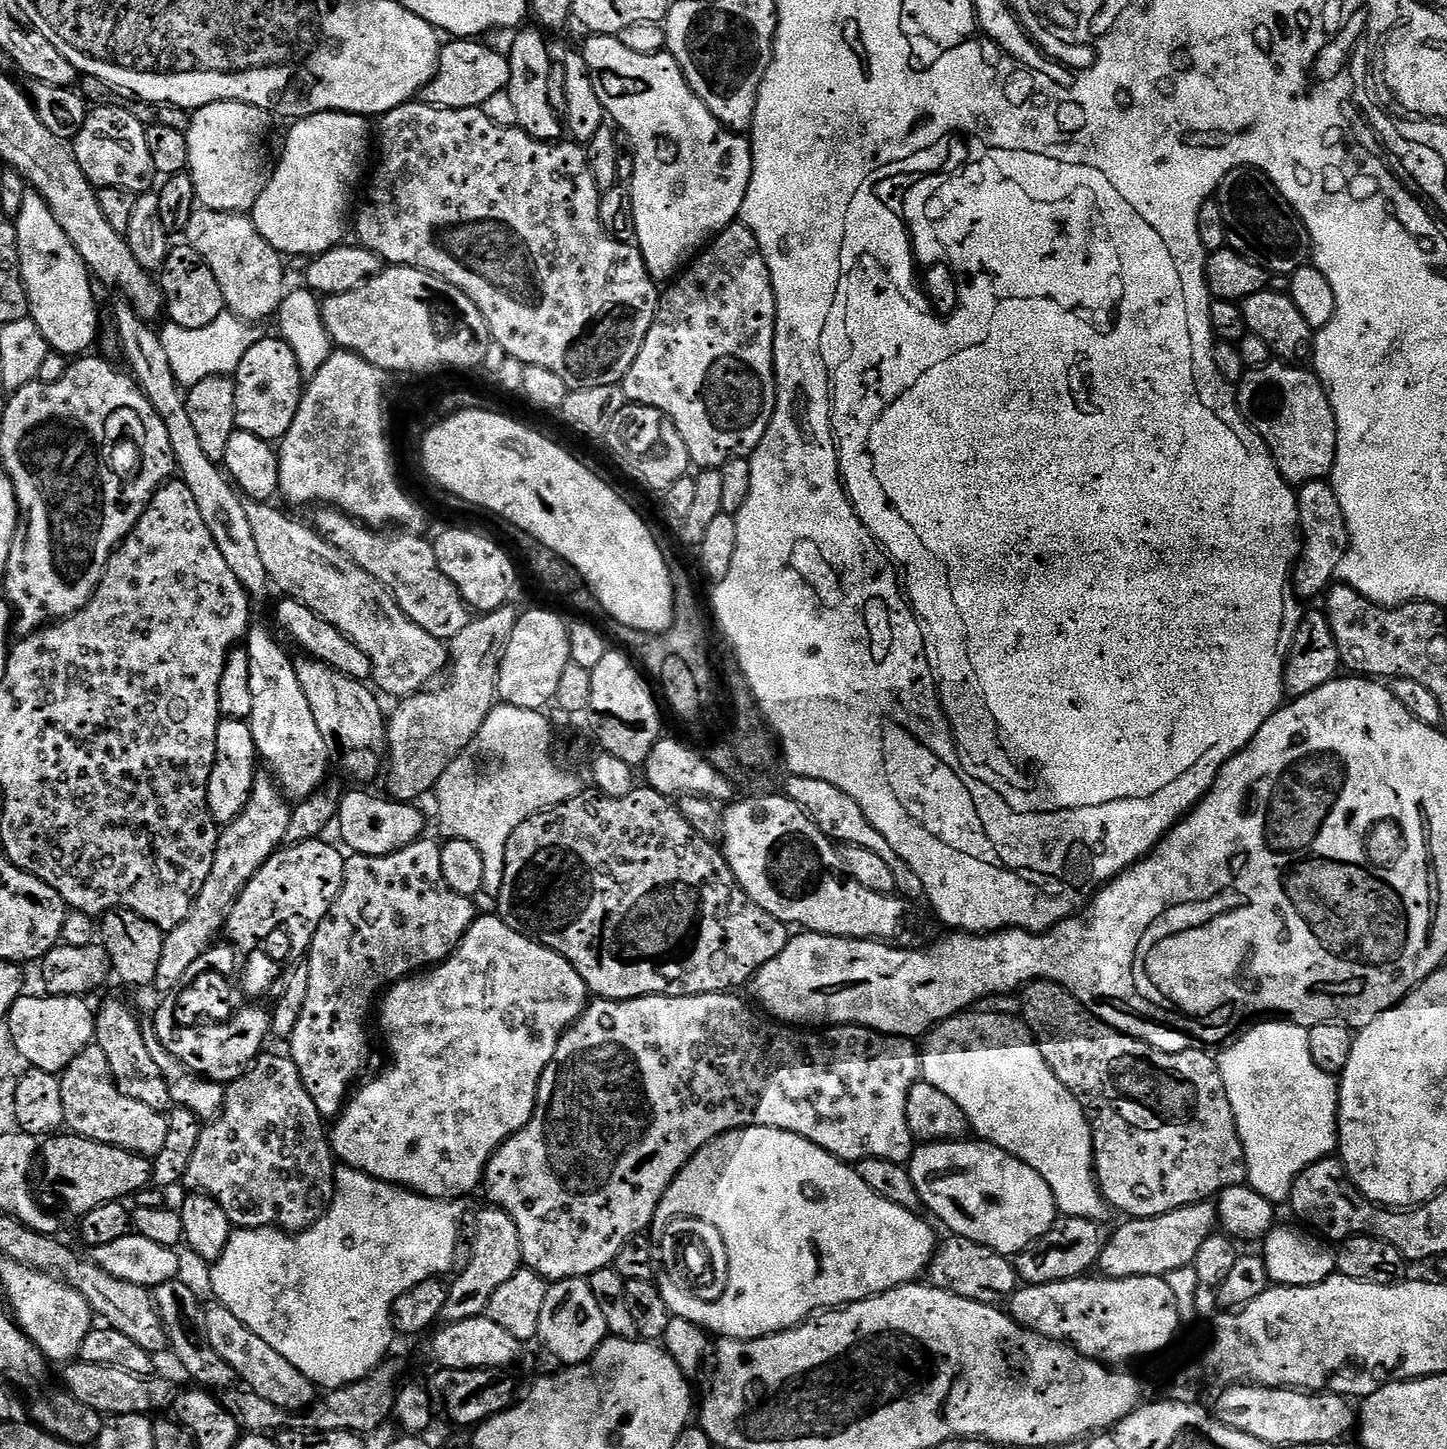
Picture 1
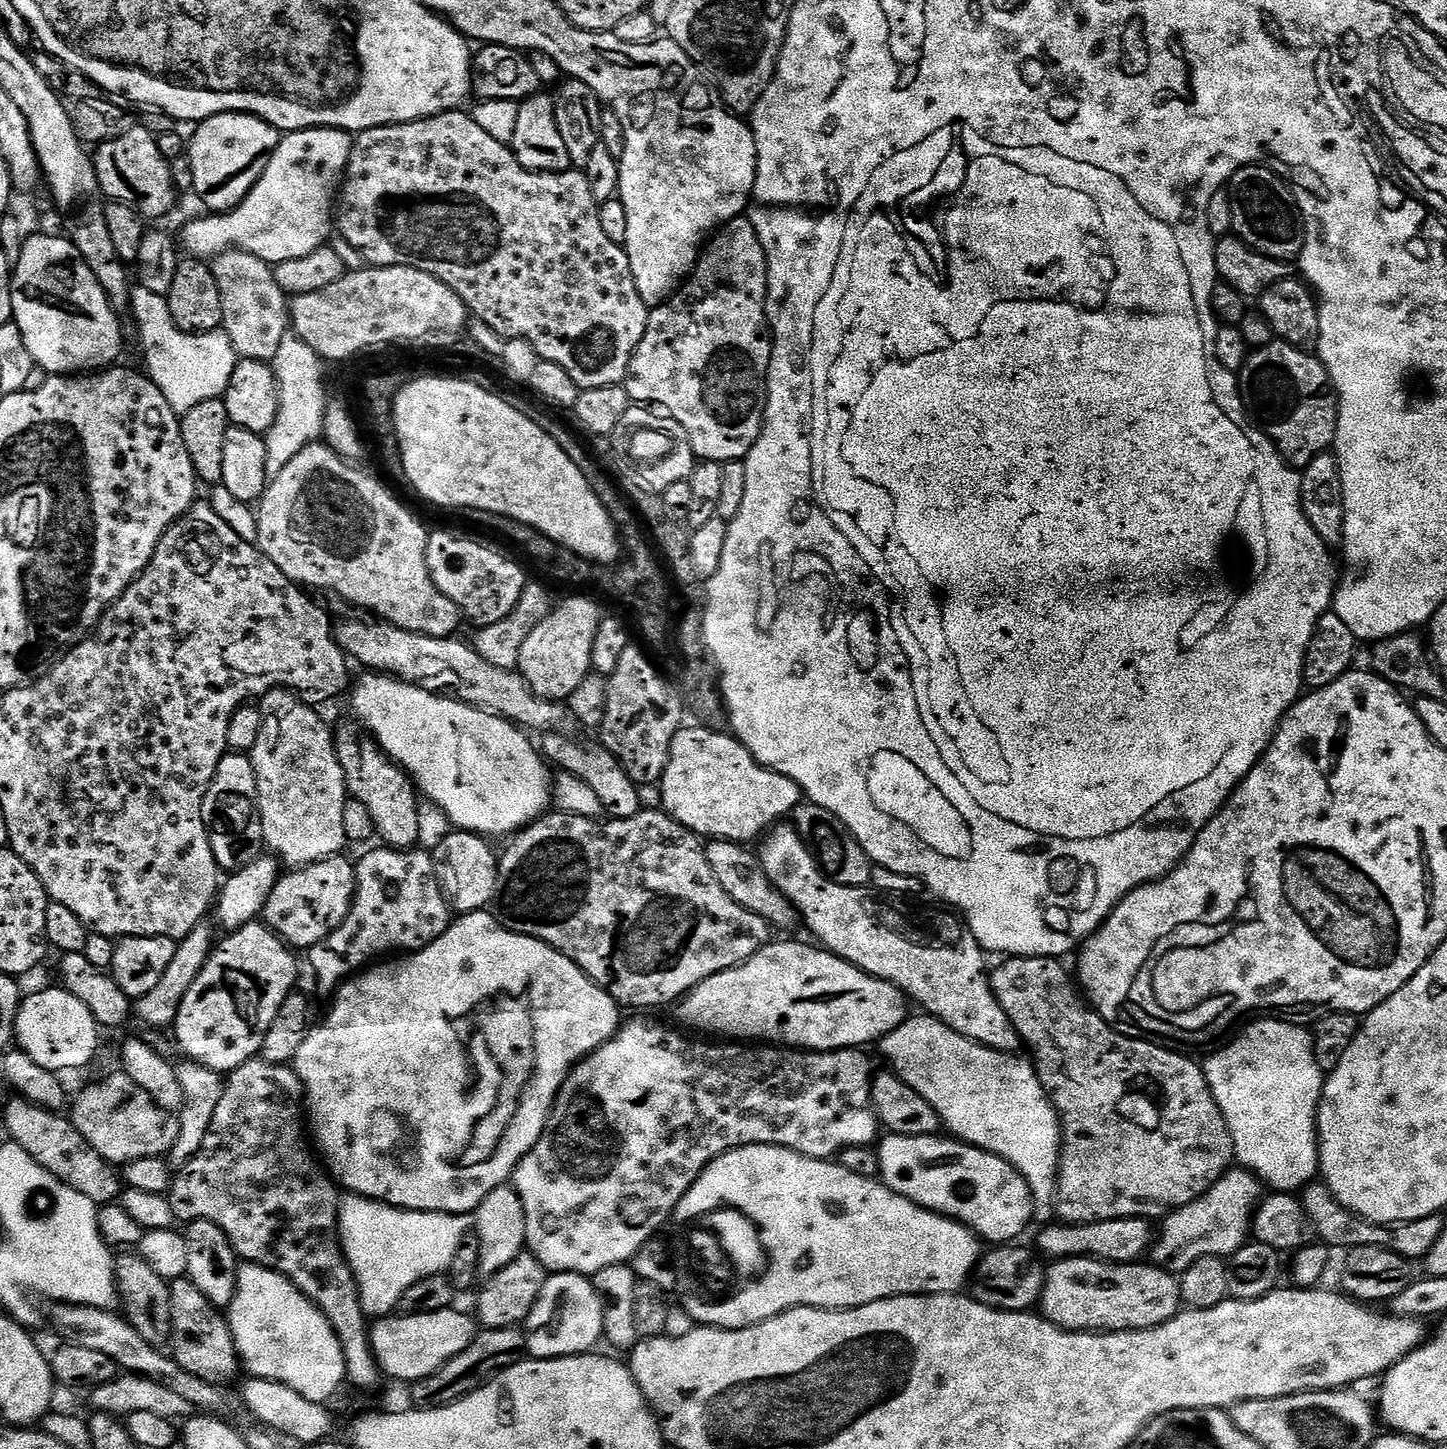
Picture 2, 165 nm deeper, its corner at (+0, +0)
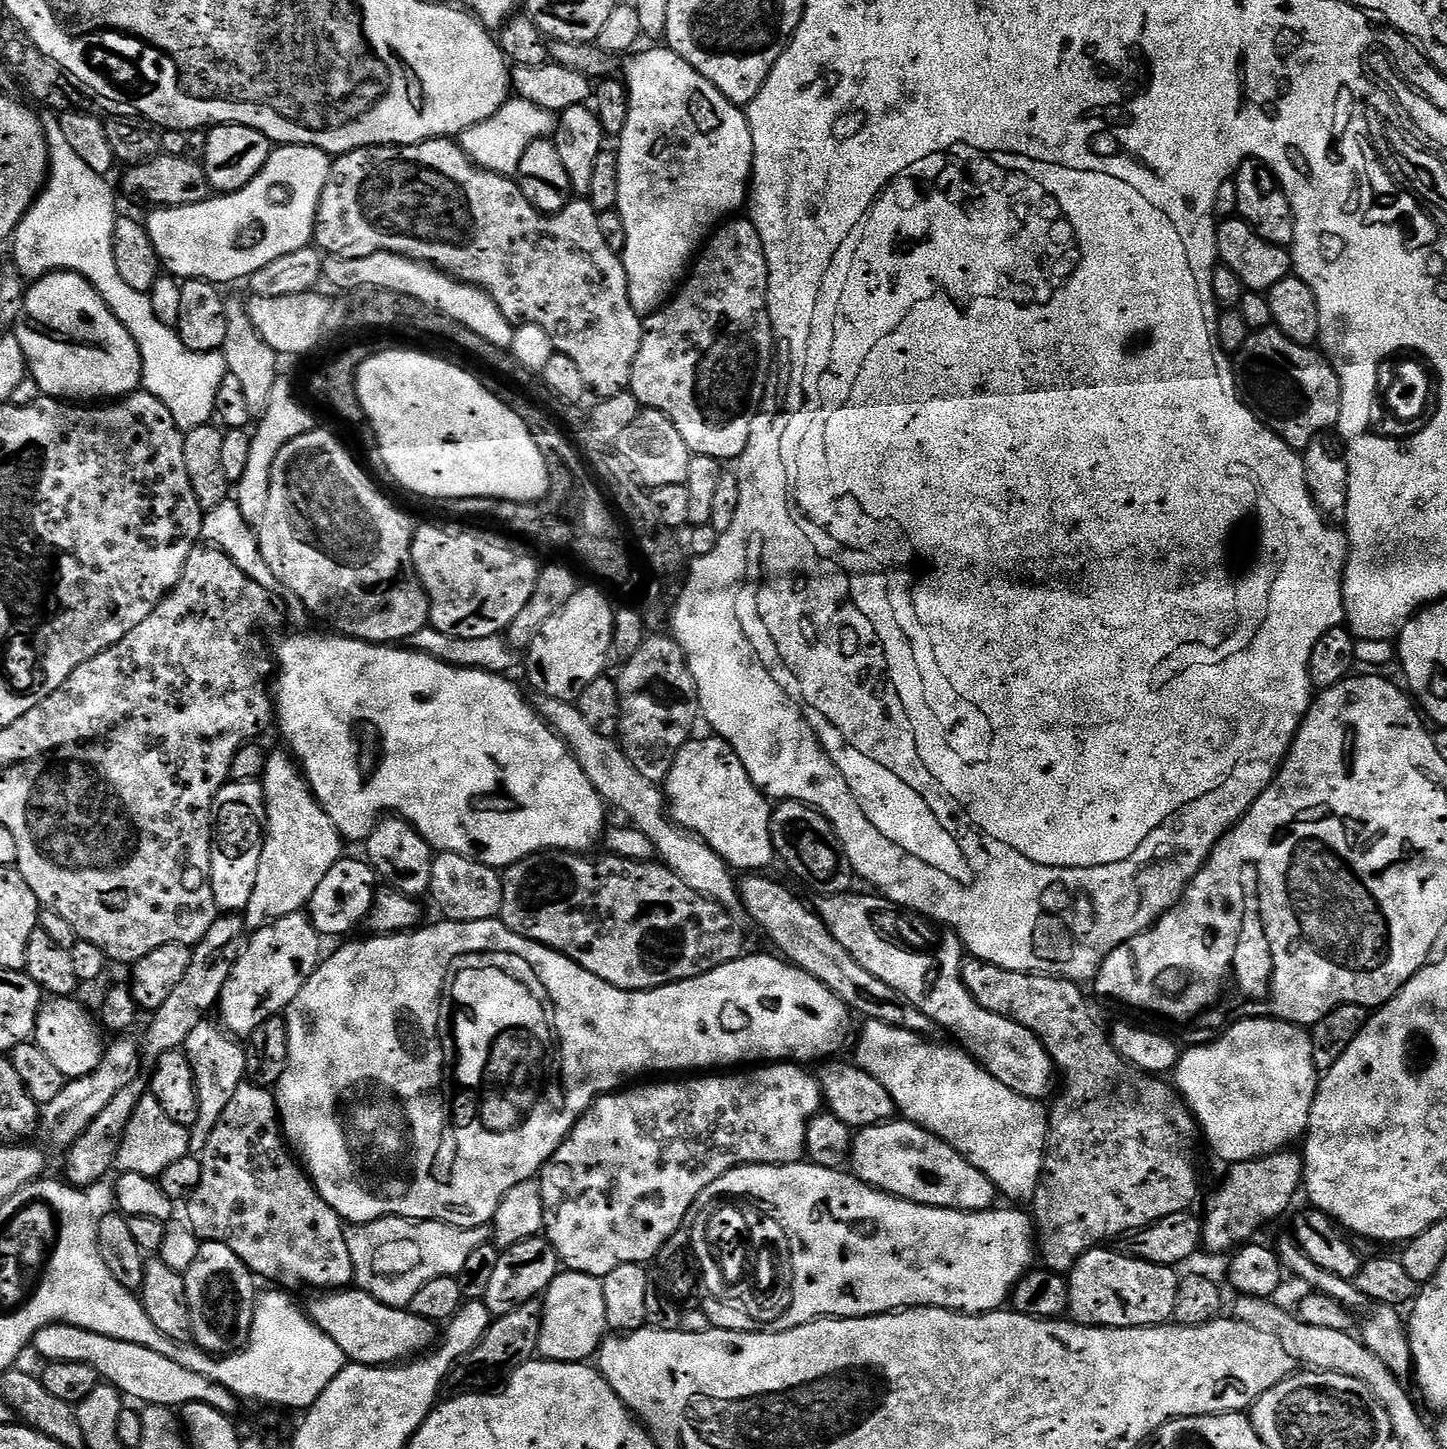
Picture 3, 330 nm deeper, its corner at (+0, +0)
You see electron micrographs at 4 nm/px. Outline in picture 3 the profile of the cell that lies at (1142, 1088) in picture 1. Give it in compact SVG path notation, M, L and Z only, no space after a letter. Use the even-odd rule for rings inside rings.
M969 955L962 966L962 978L966 982L966 990L986 1010L994 1014L1002 1014L1018 1026L1026 1026L1030 1034L1034 1034L1042 1042L1042 1046L1050 1054L1053 1064L1056 1065L1059 1075L1062 1077L1062 1087L1058 1095L1051 1101L1047 1109L1048 1114L1048 1144L1044 1148L1044 1165L1040 1171L1040 1181L1036 1187L1034 1198L1030 1202L1030 1215L1034 1221L1034 1236L1038 1241L1038 1256L1042 1259L1043 1267L1049 1272L1059 1272L1067 1274L1072 1267L1092 1248L1107 1245L1108 1240L1115 1236L1127 1237L1136 1232L1139 1228L1145 1228L1147 1224L1158 1222L1166 1218L1166 1214L1178 1214L1189 1211L1196 1200L1196 1195L1200 1192L1200 1176L1196 1173L1196 1136L1198 1137L1198 1125L1195 1116L1192 1115L1188 1105L1184 1102L1184 1097L1176 1091L1167 1079L1159 1075L1149 1075L1147 1072L1139 1071L1120 1056L1118 1050L1112 1044L1112 1037L1107 1031L1100 1029L1098 1021L1092 1017L1092 1012L1088 1009L1088 1000L1084 997L1084 992L1075 979L1065 978L1059 974L1041 974L1039 972L1021 972L1002 966L994 966L990 960L980 960L976 956Z

